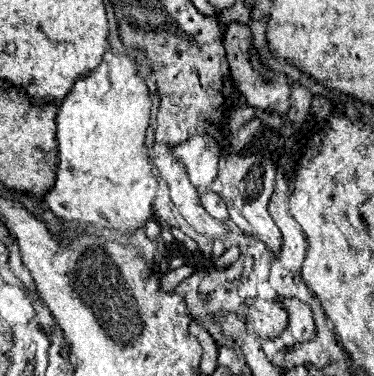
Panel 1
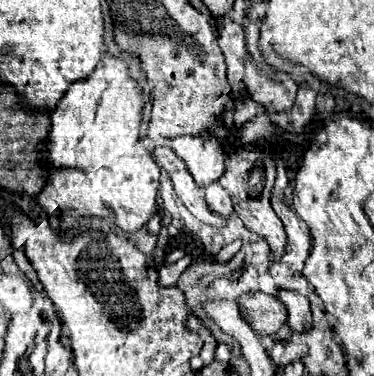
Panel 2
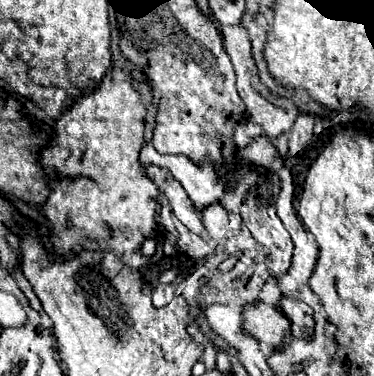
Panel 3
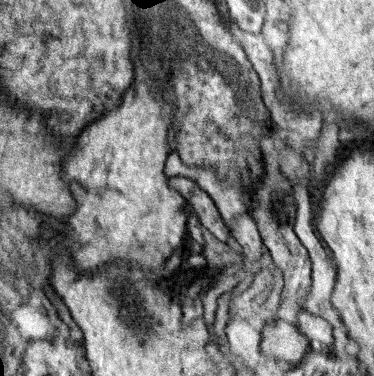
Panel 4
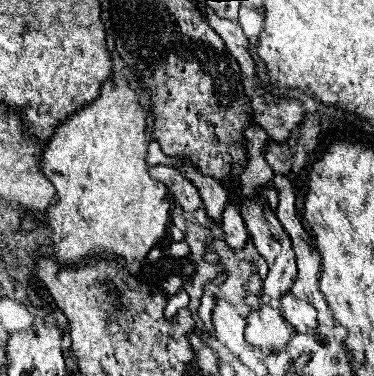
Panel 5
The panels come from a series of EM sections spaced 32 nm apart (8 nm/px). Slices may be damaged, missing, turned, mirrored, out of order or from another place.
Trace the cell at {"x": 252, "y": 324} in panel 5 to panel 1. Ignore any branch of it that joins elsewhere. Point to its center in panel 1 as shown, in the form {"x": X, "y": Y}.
{"x": 270, "y": 319}

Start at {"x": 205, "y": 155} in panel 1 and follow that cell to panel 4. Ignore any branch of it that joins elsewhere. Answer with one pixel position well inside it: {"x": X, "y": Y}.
{"x": 233, "y": 202}

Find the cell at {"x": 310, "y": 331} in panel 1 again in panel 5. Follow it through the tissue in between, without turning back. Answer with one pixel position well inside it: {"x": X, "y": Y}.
{"x": 304, "y": 318}

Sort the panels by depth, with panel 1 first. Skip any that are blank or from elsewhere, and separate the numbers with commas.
1, 2, 3, 4, 5

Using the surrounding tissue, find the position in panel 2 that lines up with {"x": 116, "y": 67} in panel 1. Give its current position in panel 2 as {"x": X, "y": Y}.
{"x": 113, "y": 66}

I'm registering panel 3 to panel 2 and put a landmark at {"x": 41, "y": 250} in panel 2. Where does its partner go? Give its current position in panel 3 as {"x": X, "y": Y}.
{"x": 36, "y": 264}

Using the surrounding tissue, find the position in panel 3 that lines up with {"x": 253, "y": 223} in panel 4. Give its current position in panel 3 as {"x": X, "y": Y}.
{"x": 226, "y": 215}

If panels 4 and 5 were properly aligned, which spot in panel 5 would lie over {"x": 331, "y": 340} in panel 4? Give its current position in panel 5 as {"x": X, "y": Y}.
{"x": 317, "y": 323}

